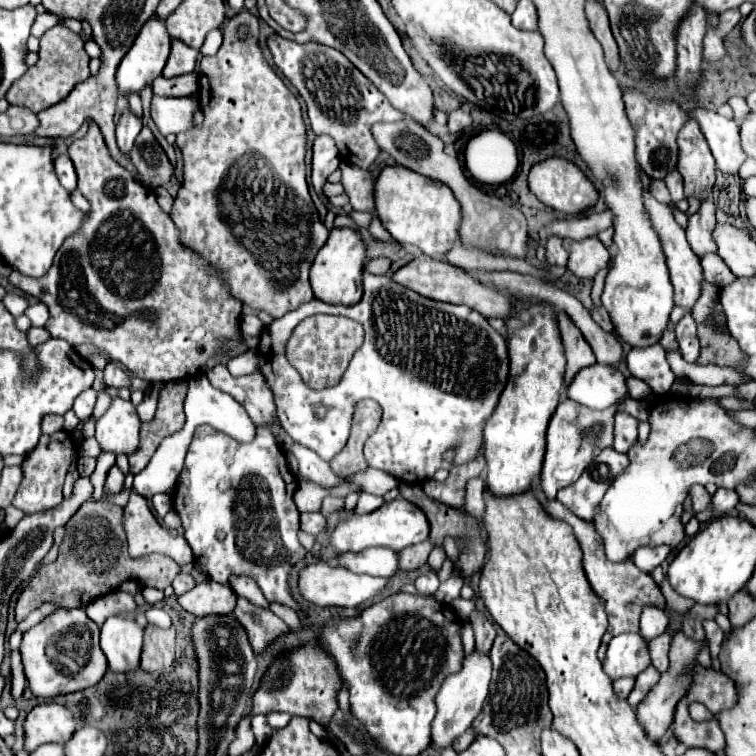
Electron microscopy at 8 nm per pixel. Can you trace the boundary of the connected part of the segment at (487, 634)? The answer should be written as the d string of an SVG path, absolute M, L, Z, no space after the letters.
M474 610L470 614L470 622L472 622L472 628L474 628L474 636L476 636L476 648L480 652L490 652L492 642L496 638L494 622L488 618L486 612L480 612L480 610Z

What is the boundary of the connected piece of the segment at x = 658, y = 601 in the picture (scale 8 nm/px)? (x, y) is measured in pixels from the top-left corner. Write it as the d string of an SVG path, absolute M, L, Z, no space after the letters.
M538 480L532 482L532 492L534 496L538 498L538 502L544 506L544 510L556 518L556 520L564 520L566 524L572 526L578 542L580 542L580 548L582 548L582 566L584 566L584 572L590 580L590 586L594 588L594 592L606 602L606 614L608 614L608 632L610 634L622 634L622 632L638 632L638 618L640 618L640 612L644 610L644 606L656 606L660 610L664 610L666 606L666 600L660 592L660 588L656 586L656 582L652 580L650 574L638 570L632 562L632 558L624 560L624 562L612 562L606 558L604 554L604 542L602 542L602 536L596 532L594 524L592 522L586 522L582 518L578 518L574 512L570 512L564 504L560 504L558 500L548 500L538 484Z

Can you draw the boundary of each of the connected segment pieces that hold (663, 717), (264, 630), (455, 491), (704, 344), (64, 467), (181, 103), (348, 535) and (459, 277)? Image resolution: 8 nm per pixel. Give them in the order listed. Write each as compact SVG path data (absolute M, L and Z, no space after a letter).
M676 632L674 638L672 638L672 646L670 646L670 666L668 666L668 670L662 674L658 684L648 692L648 696L636 708L638 724L642 726L642 730L646 732L646 736L654 744L658 744L658 740L666 734L666 730L672 724L674 708L676 708L678 700L686 694L686 688L690 684L690 666L696 664L696 652L698 650L700 650L700 642L692 642L682 632Z
M238 598L232 614L244 626L254 652L262 652L276 636L288 632L286 622L282 622L268 608L256 606L246 598Z
M478 454L472 462L462 464L462 466L452 466L450 474L444 482L436 482L436 480L426 480L422 484L424 492L434 498L434 500L442 500L444 504L452 504L452 506L464 506L464 486L470 478L482 474L486 468L484 456Z
M698 326L700 340L700 360L698 364L718 364L718 366L740 366L746 356L742 354L738 342L730 334L720 334L712 326Z
M64 430L56 432L56 434L42 434L38 440L38 446L24 458L22 462L22 472L24 472L24 480L14 496L12 506L24 510L26 514L34 514L34 512L42 512L46 508L54 508L62 502L62 484L64 484L64 476L68 472L72 454L74 454L74 444L72 444L72 436Z
M154 96L152 98L152 120L164 136L190 130L192 116L196 110L198 110L198 104L188 96L184 98Z
M396 498L392 502L384 502L378 510L364 514L364 516L348 516L346 520L342 520L334 534L332 534L332 546L334 550L340 552L360 552L364 548L372 548L372 546L384 546L390 550L404 550L408 546L420 544L428 538L430 534L430 526L426 520L426 514L422 514L422 510L414 504L410 504L408 500Z
M426 254L414 258L412 262L408 262L406 266L398 268L394 274L392 274L392 280L426 296L426 298L434 298L434 300L440 300L440 302L450 302L450 304L464 304L472 310L478 310L482 316L490 318L490 316L496 316L496 318L508 318L508 314L512 312L512 306L510 306L510 298L506 298L500 290L492 288L492 286L486 286L478 280L474 280L464 268L458 268L458 266L452 266L444 260L436 260L436 258L430 258Z

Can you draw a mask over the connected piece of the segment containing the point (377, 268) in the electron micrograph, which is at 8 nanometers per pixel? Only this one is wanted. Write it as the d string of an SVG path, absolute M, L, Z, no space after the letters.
M374 258L374 260L368 260L364 268L366 268L368 272L372 272L372 274L388 274L388 270L390 270L390 260L388 260L388 258Z

